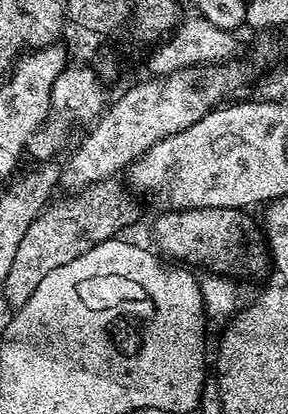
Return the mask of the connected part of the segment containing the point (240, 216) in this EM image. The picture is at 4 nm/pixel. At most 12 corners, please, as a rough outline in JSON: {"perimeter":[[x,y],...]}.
{"perimeter":[[167,209],[159,255],[218,276],[262,274],[268,246],[249,213]]}

